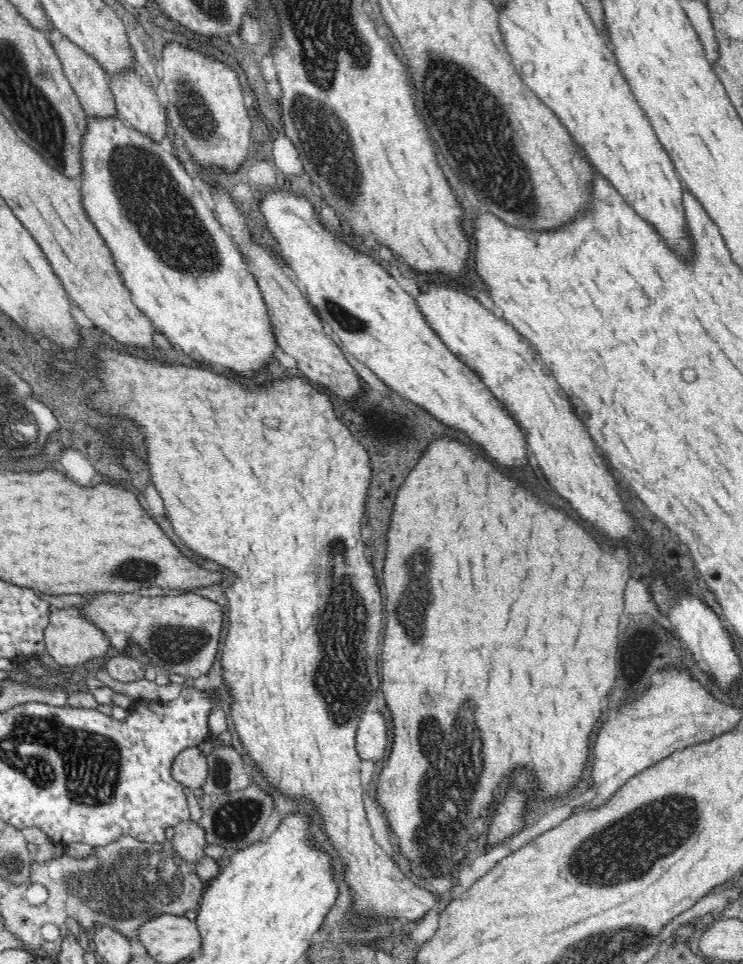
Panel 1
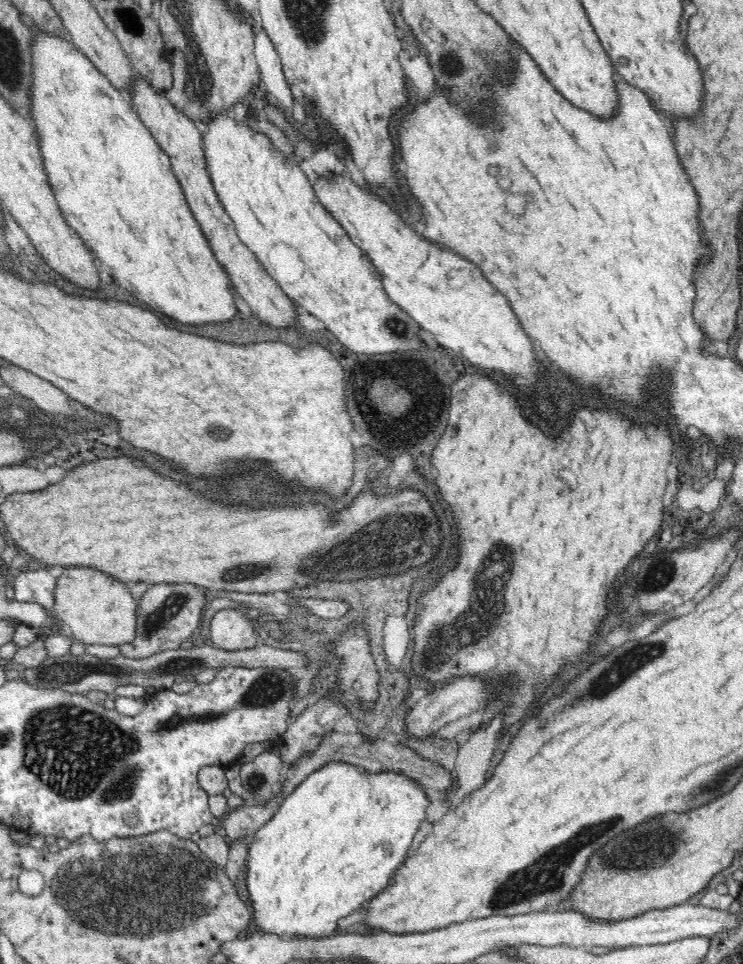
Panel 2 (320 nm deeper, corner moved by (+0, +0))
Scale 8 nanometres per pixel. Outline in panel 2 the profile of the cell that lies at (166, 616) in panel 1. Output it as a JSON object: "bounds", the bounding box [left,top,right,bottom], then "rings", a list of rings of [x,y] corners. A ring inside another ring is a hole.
{"bounds":[208,609,258,651],"rings":[[[225,609],[214,614],[210,621],[208,644],[220,651],[253,649],[258,640],[252,625],[252,613]]]}

